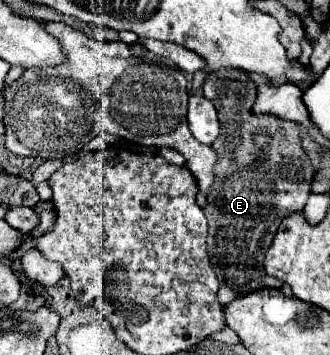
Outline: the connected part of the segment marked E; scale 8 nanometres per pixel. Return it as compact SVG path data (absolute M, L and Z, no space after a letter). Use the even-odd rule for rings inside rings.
M221 69L211 73L203 83L203 95L215 105L221 121L221 133L211 143L219 161L213 167L215 179L207 193L207 207L203 209L209 223L207 253L219 279L221 305L255 289L279 289L283 285L279 279L267 277L263 259L281 221L305 207L313 181L313 165L301 149L299 125L253 113L255 85L241 81L247 85L237 89L237 79L245 79L245 73Z

